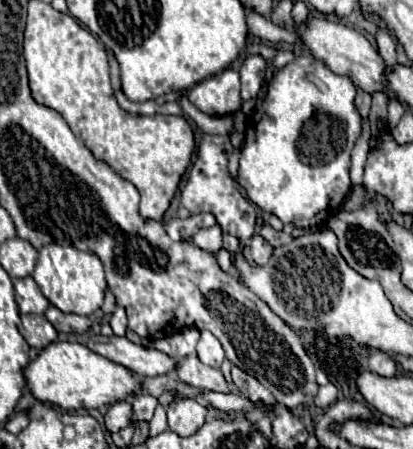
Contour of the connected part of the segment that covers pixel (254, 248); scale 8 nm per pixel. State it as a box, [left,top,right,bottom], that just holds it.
[251,234,273,266]

